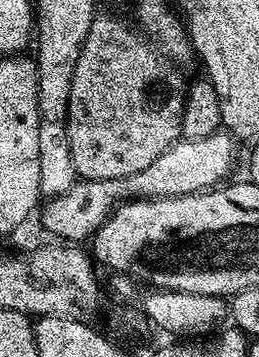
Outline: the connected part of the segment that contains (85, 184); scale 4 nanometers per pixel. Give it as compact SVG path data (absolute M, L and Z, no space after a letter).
M216 133L175 143L168 151L161 153L153 165L124 179L79 179L64 195L48 198L42 204L43 227L51 234L48 236L59 241L87 241L112 211L126 200L168 199L174 195L198 195L200 191L218 188L235 167L235 146L237 140L234 135Z

